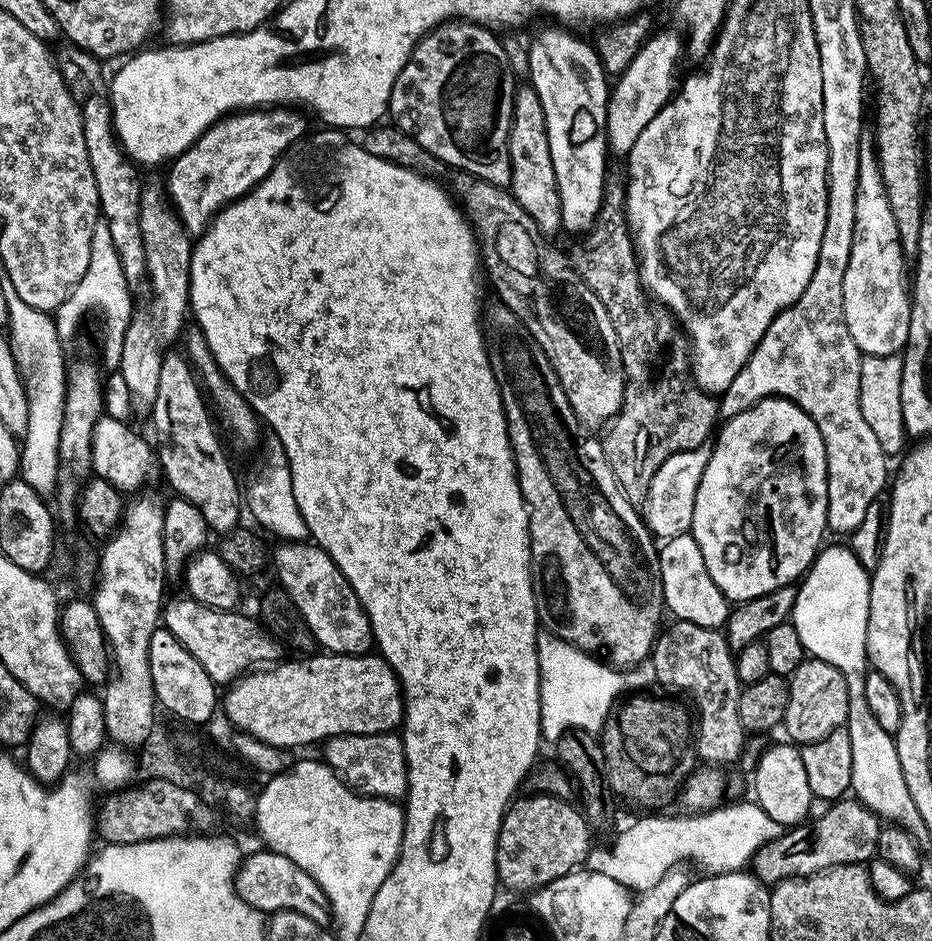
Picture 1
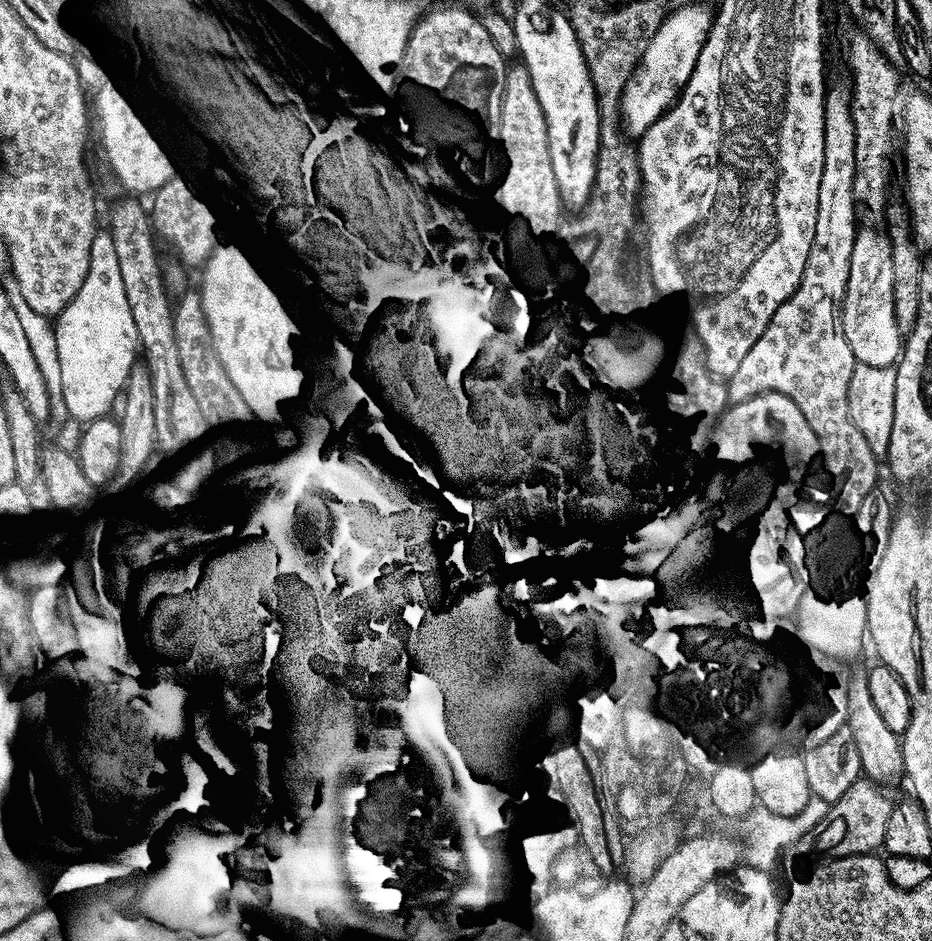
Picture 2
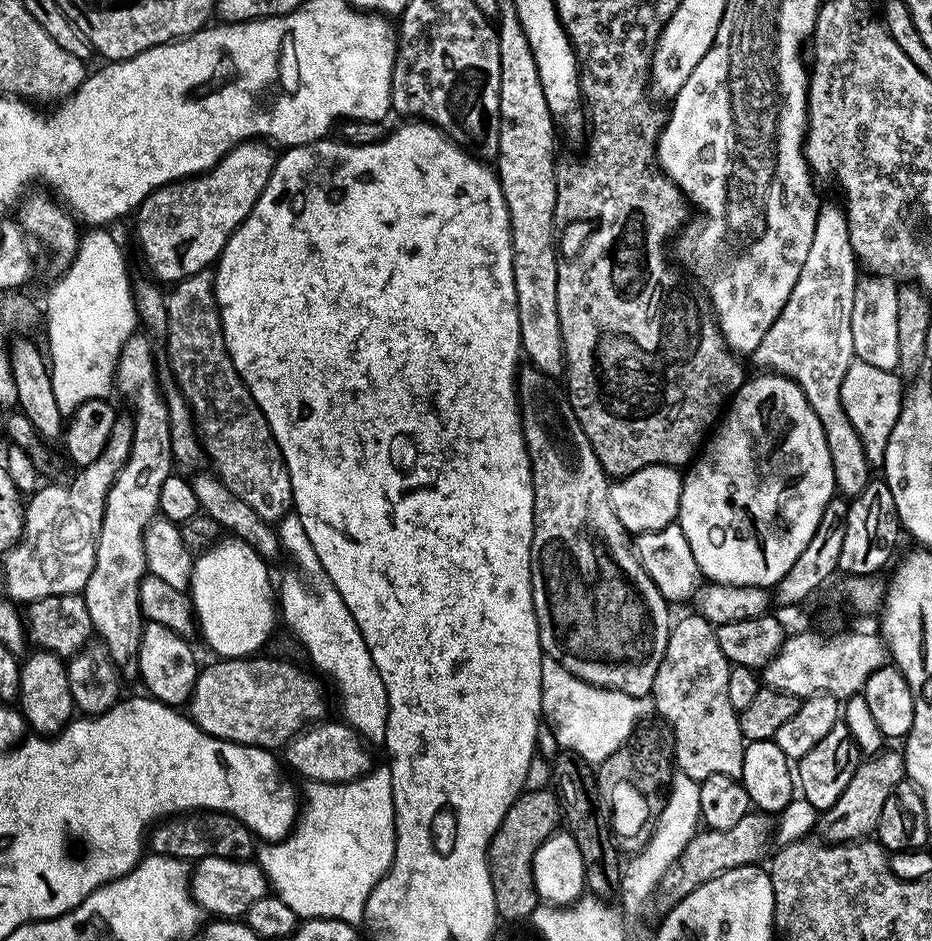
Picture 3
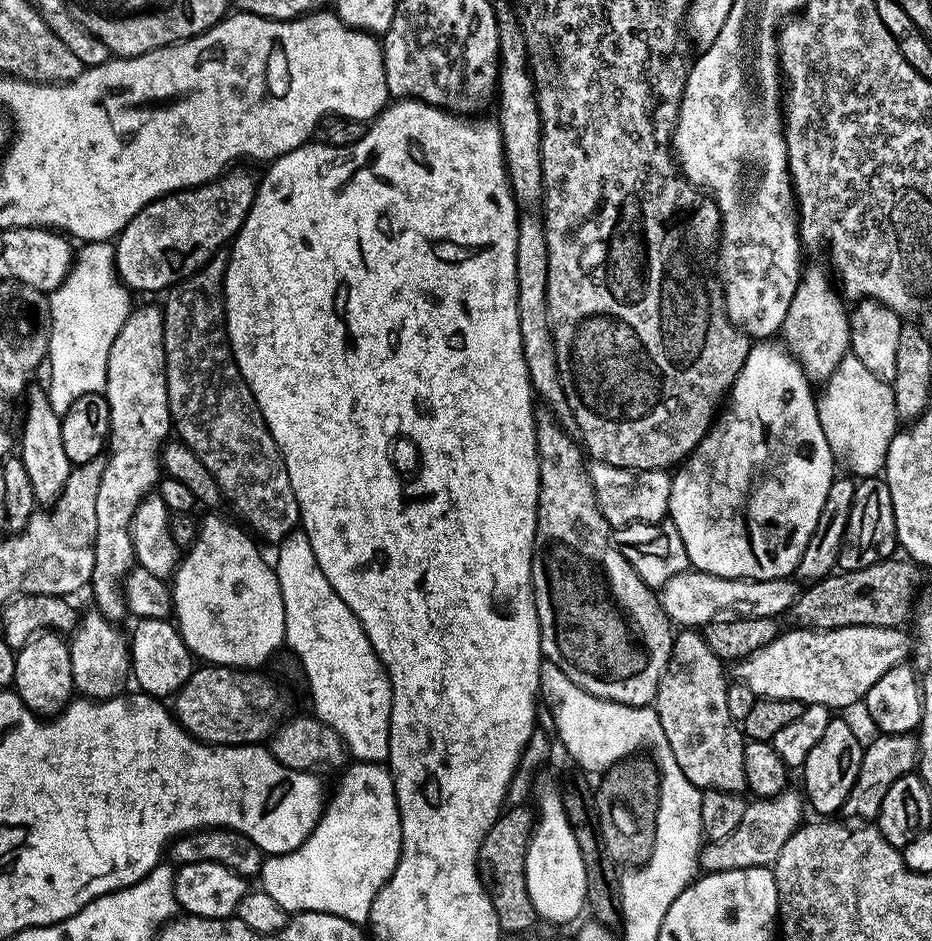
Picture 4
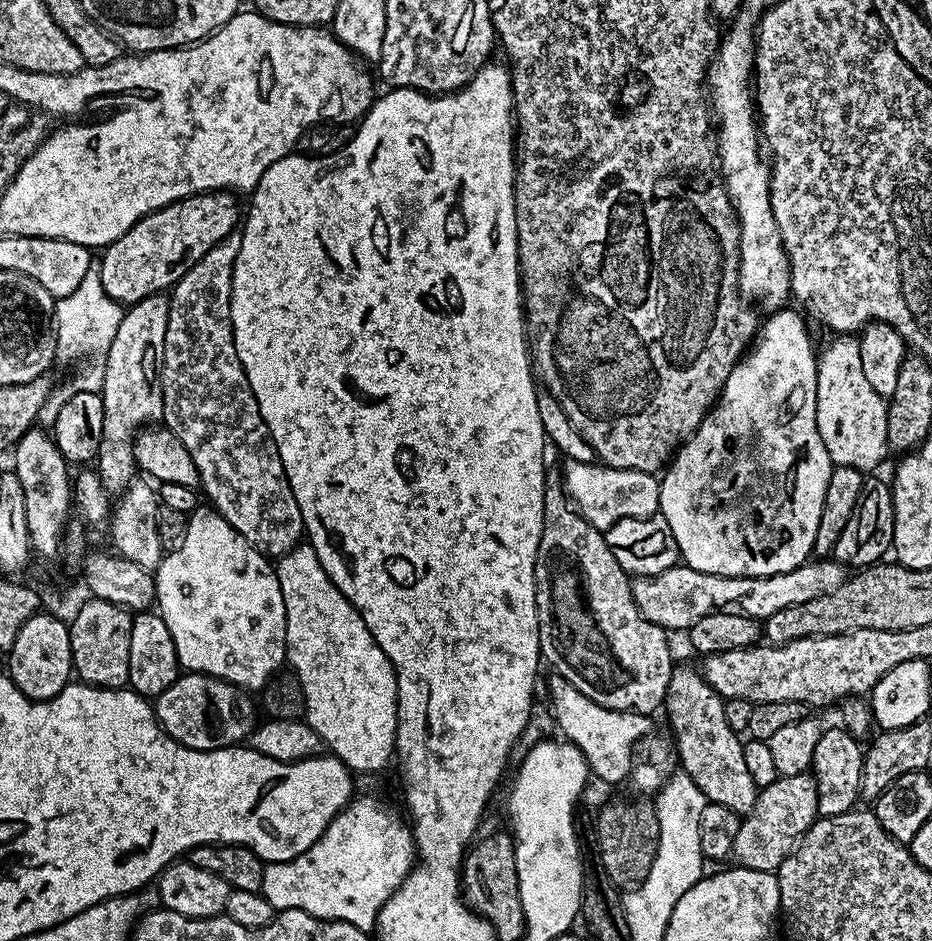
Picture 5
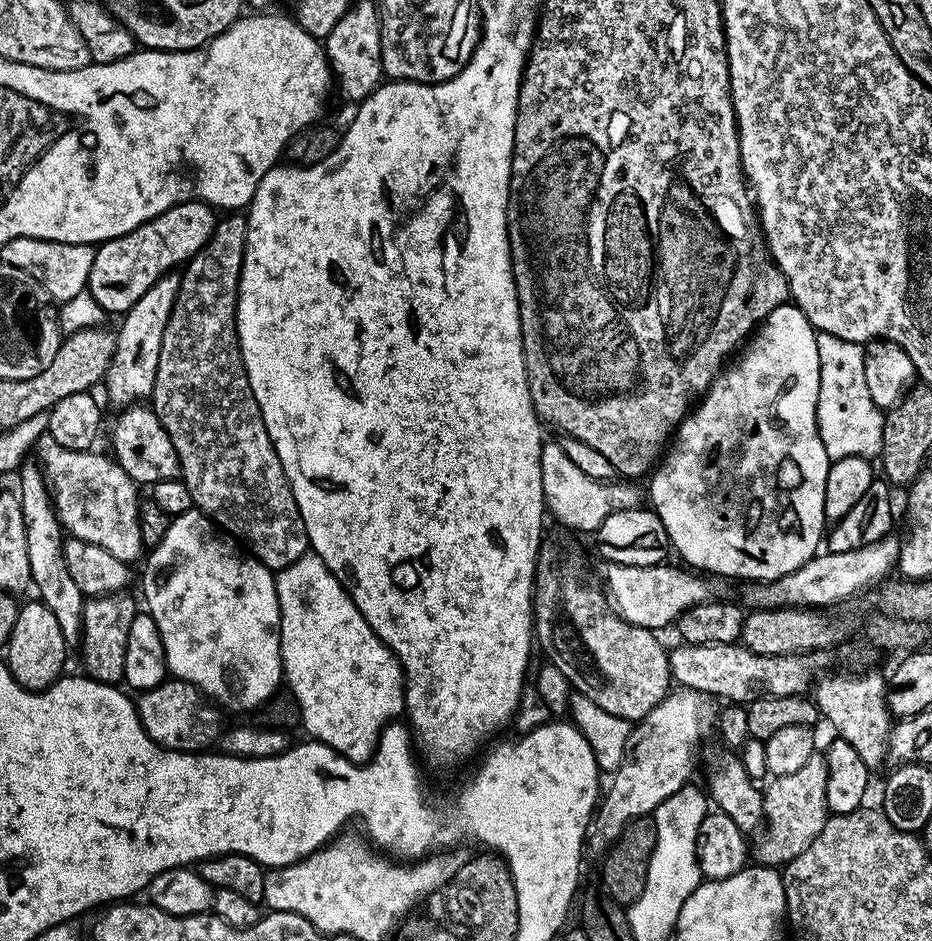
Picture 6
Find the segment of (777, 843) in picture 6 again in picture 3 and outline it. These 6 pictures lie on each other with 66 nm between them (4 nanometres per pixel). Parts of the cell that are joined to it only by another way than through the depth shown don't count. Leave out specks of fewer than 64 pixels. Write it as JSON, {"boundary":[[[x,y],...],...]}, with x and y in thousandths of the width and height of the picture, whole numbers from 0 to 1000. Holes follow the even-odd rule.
{"boundary":[[[814,861],[804,862],[794,874],[781,882],[760,880],[751,882],[741,895],[731,905],[725,917],[714,929],[710,943],[706,948],[706,955],[712,963],[726,961],[736,950],[740,950],[749,942],[762,937],[762,933],[770,933],[798,918],[811,918],[814,910],[824,901],[824,896],[830,893],[830,871],[827,866]]]}

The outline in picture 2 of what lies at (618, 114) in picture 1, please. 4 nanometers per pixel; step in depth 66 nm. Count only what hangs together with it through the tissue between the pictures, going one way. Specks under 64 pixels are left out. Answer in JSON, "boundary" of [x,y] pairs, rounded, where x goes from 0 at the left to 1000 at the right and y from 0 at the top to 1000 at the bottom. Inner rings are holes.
{"boundary":[[[741,2],[714,16],[710,28],[706,28],[706,36],[697,40],[665,105],[665,121],[675,146],[690,145],[692,138],[725,109],[740,79],[745,79],[749,57],[760,43],[760,35],[764,33],[765,20],[765,10],[748,2]]]}

